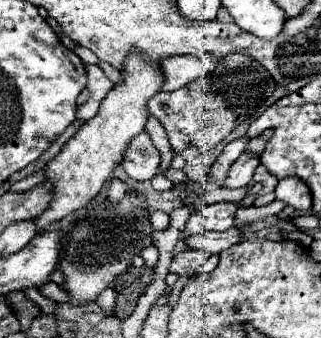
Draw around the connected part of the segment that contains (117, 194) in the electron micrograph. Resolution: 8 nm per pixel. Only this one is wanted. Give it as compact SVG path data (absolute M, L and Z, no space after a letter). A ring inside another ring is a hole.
M117 178L111 179L108 184L108 198L112 202L119 202L122 200L126 192L126 187L123 182Z

